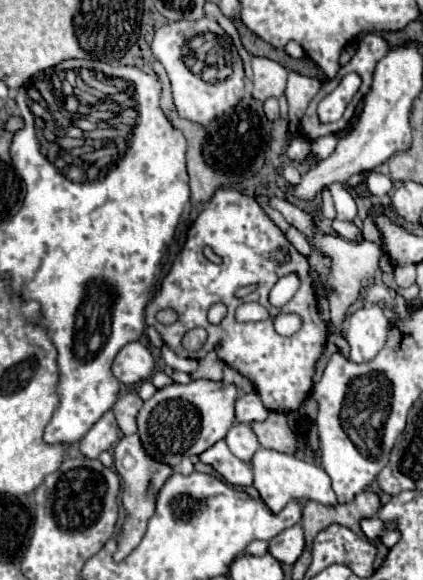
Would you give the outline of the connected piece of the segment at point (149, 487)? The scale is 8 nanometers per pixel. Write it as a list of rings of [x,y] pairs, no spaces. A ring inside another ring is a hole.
[[[130,435],[130,437],[120,439],[120,443],[114,449],[114,465],[116,465],[118,475],[124,481],[124,485],[122,485],[124,519],[122,519],[122,525],[116,531],[118,549],[114,553],[114,561],[122,561],[142,541],[142,537],[146,533],[146,527],[148,527],[148,521],[150,521],[152,513],[156,513],[156,497],[158,497],[160,489],[164,487],[164,483],[168,481],[168,477],[174,473],[174,467],[164,465],[162,461],[156,461],[154,457],[148,457],[148,453],[144,453],[144,447],[140,445],[138,435]]]

